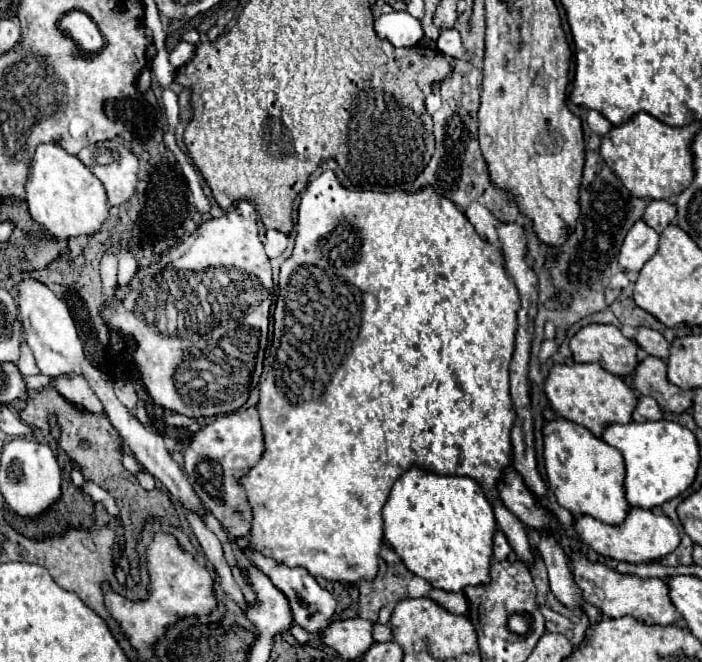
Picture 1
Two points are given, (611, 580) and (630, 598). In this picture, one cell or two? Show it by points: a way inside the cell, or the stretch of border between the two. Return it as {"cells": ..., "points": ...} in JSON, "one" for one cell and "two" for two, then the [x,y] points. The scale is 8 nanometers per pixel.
{"cells":"one","points":[[619,590]]}

